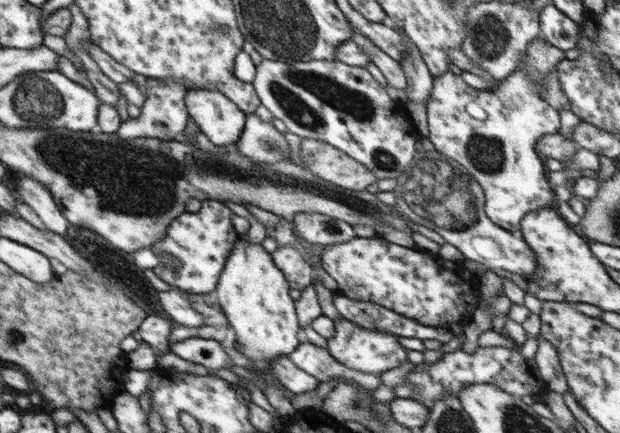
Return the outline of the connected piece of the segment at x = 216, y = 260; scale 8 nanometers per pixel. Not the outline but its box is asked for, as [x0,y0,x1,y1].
[149,200,239,293]

